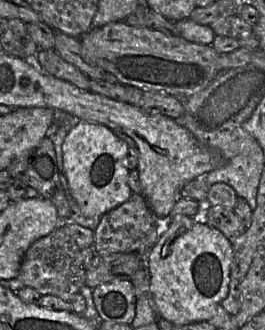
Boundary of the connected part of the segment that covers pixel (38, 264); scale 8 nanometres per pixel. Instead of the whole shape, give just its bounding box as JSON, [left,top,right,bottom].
[18,229,85,301]

